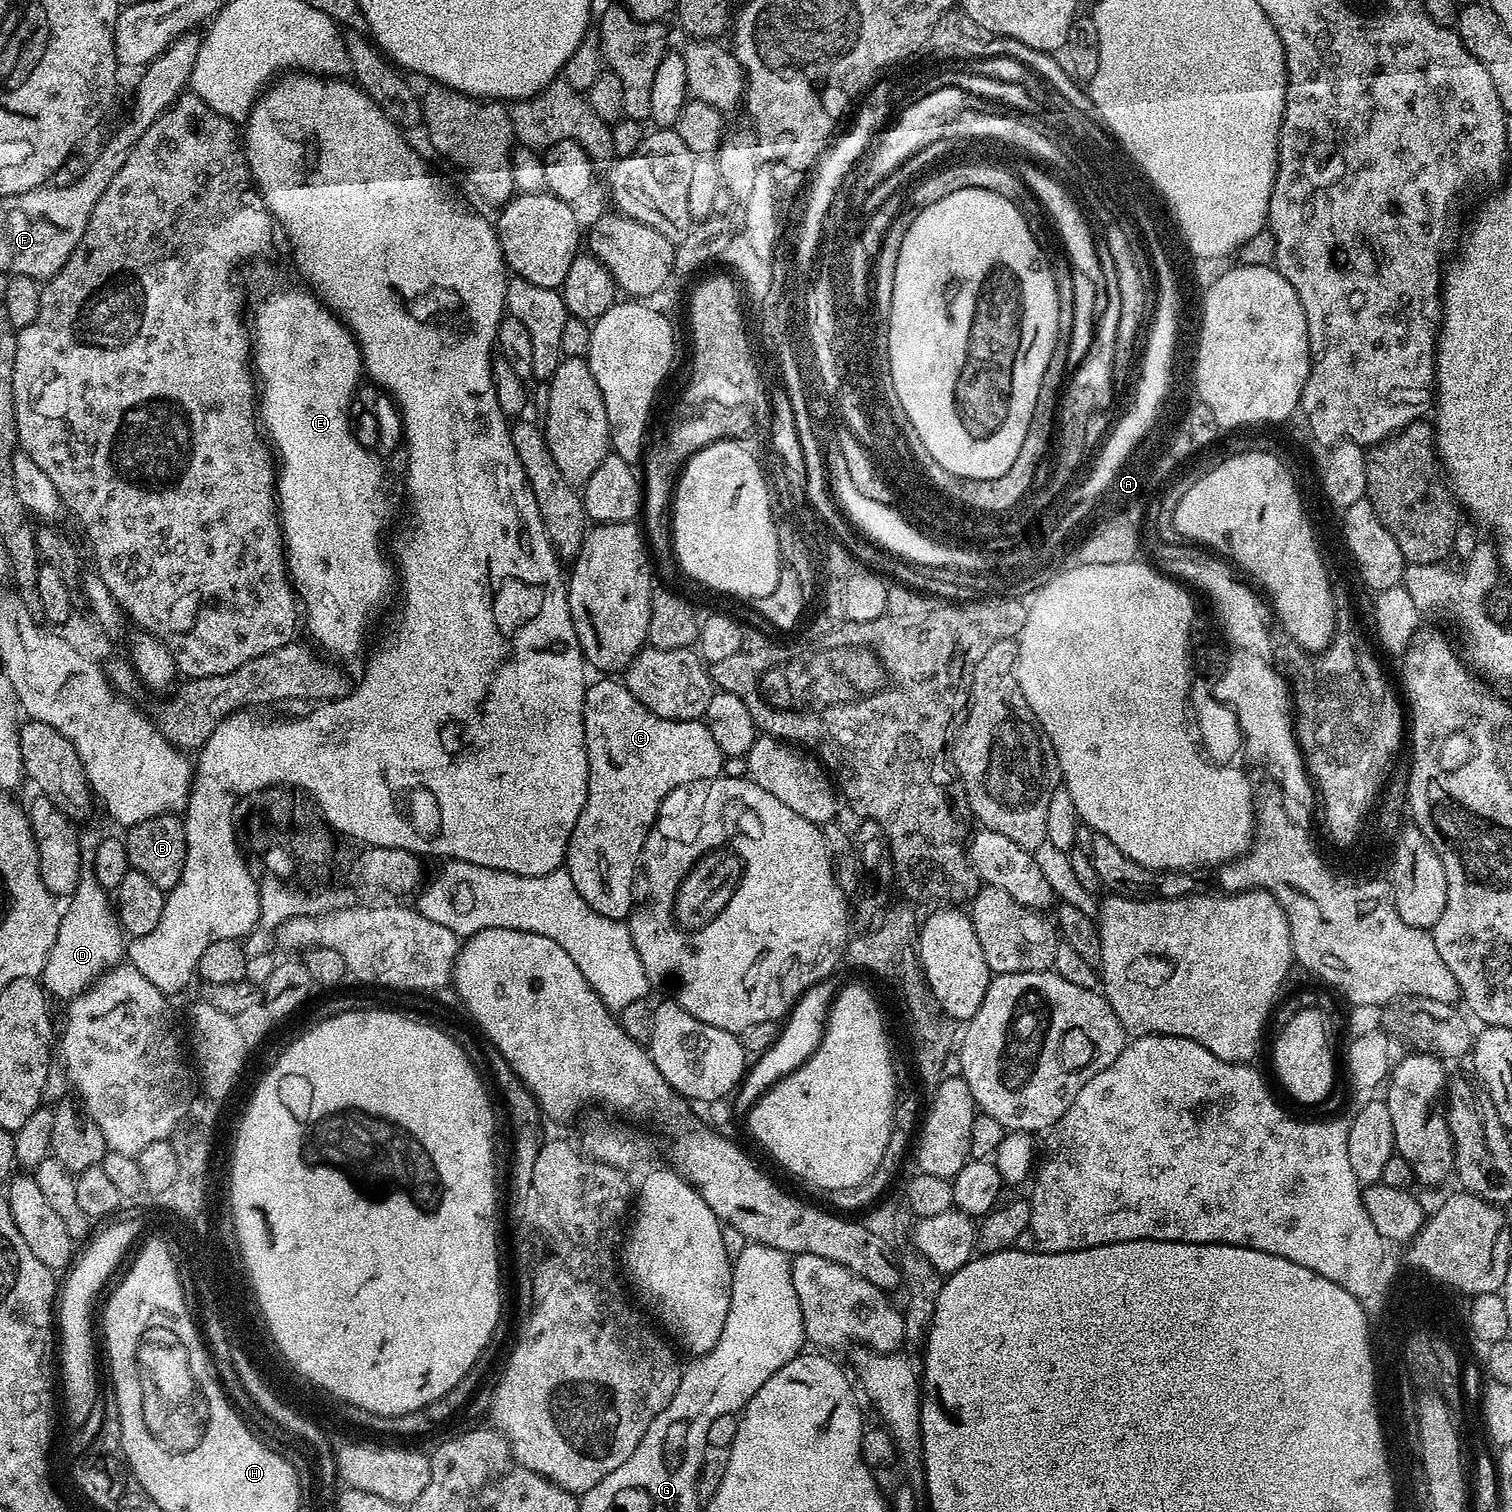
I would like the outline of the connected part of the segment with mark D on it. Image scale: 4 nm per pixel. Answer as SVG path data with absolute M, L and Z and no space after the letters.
M83 829L80 832L80 877L78 887L74 895L67 901L68 909L60 912L58 922L58 934L54 938L54 946L50 946L50 954L46 958L46 966L42 973L42 987L49 997L71 1001L72 997L84 991L93 980L108 971L114 964L121 963L126 952L126 933L120 927L120 919L116 916L116 910L109 893L100 884L96 877L96 851L100 845L101 833L96 833L94 829Z

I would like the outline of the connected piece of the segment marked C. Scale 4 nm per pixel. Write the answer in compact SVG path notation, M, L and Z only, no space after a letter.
M600 678L587 685L584 690L584 741L586 742L586 754L588 755L588 797L586 806L582 806L582 814L578 814L578 822L570 834L568 843L568 855L566 857L566 870L578 890L582 894L589 906L598 914L602 914L611 920L624 920L625 917L633 911L632 908L632 883L638 880L638 865L642 860L644 843L648 837L648 831L652 829L652 823L660 813L660 804L674 790L683 784L693 784L699 780L712 780L714 777L721 775L721 768L725 757L718 750L718 742L714 742L714 734L710 734L707 724L700 720L667 720L661 716L656 716L634 694L630 694L628 687L616 678Z

